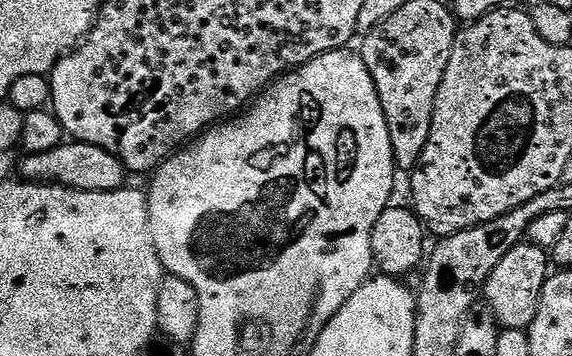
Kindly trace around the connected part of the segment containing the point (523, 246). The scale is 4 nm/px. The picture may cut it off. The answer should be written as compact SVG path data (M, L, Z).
M521 243L493 267L487 284L481 293L487 308L493 311L496 322L503 329L530 329L533 319L537 319L537 307L541 307L541 291L549 276L549 253L540 245Z

